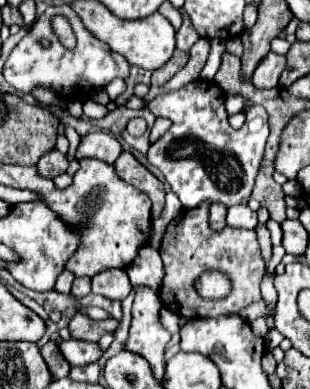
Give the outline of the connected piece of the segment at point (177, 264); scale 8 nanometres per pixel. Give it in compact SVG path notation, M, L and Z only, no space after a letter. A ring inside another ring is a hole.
M204 202L198 208L182 210L170 224L162 238L160 256L164 260L164 284L160 288L160 298L164 308L172 310L184 318L218 318L222 314L240 312L252 302L260 300L260 282L264 274L264 258L254 230L244 228L224 228L212 232L209 227L210 202ZM206 270L222 270L230 278L232 290L220 302L206 300L196 290L196 280Z

